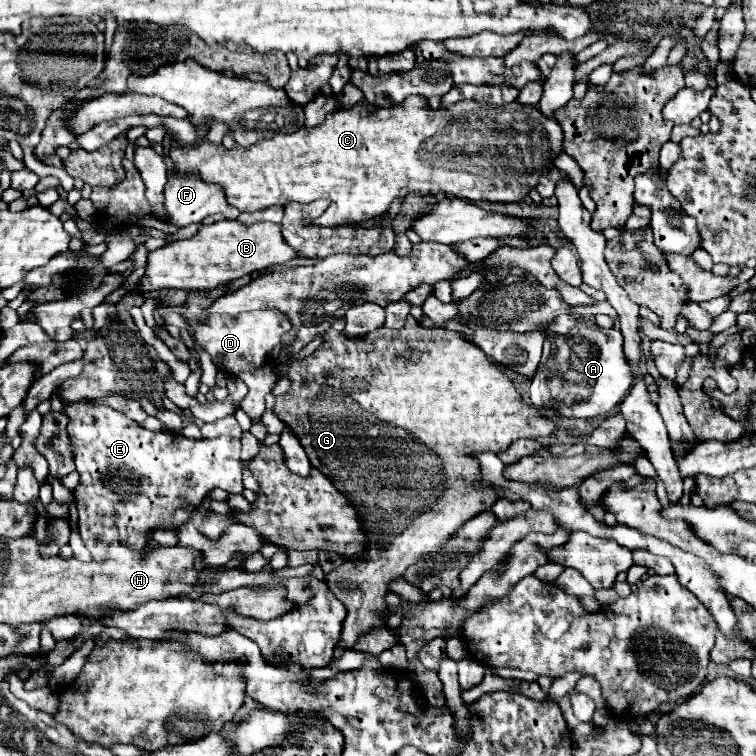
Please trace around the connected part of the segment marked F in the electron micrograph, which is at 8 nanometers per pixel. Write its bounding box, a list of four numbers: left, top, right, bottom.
[164,175,240,227]

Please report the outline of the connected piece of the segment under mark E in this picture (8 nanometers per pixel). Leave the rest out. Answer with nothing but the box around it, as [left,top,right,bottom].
[64,399,242,561]

